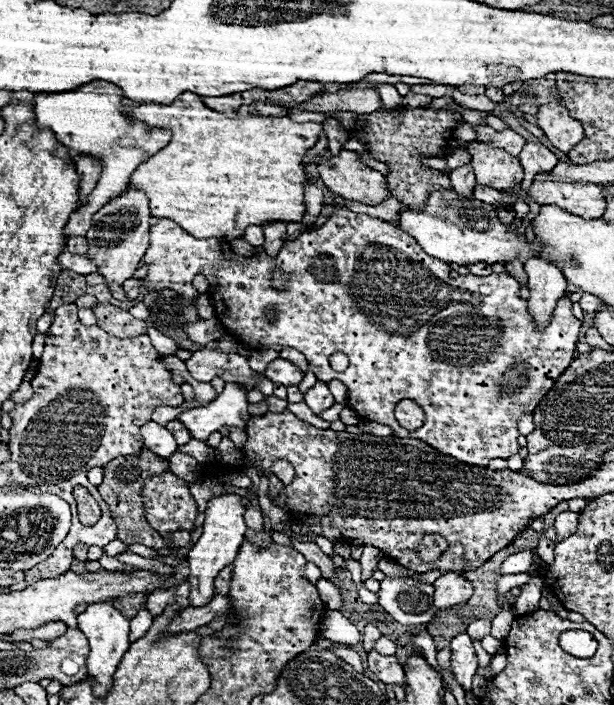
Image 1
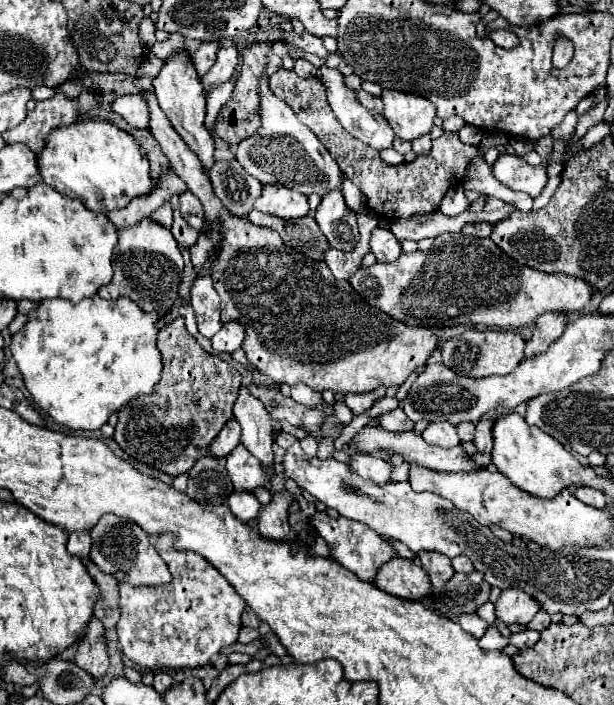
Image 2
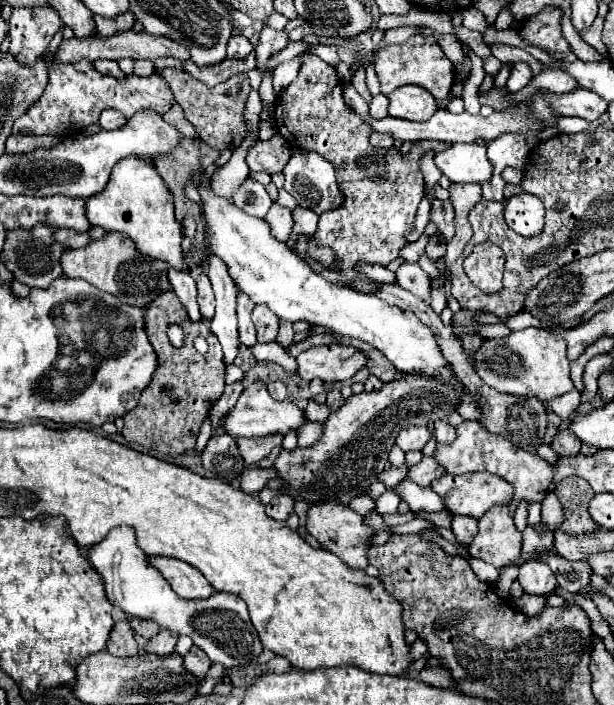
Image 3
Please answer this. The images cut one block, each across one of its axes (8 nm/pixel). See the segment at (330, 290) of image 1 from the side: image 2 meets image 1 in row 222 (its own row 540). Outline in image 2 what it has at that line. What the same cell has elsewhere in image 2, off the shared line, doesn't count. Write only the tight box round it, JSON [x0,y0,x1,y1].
[116,512,398,668]

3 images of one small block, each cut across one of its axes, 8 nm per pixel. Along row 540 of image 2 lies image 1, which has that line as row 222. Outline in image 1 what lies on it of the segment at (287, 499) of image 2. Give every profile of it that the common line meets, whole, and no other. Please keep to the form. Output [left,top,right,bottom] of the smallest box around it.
[262,222,287,258]

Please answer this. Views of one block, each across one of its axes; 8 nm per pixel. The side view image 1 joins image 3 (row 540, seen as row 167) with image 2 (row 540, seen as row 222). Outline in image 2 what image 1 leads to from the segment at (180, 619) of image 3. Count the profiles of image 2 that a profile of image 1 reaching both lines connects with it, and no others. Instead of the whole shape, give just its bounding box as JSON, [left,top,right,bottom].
[66,532,90,558]

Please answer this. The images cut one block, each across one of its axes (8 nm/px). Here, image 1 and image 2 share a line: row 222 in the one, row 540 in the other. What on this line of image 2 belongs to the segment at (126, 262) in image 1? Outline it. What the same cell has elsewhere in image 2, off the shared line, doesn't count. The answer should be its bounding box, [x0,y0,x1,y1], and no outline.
[90,514,172,586]

